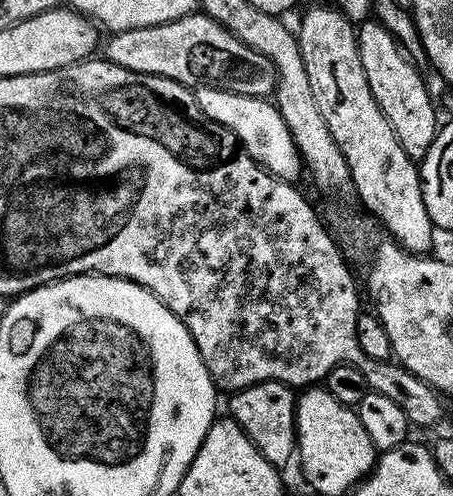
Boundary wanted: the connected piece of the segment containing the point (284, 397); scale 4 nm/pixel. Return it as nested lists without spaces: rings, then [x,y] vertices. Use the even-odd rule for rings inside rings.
[[[262,381],[244,389],[232,392],[229,415],[249,435],[249,439],[277,467],[292,464],[297,453],[295,444],[295,402],[297,393],[294,388],[276,381]]]

